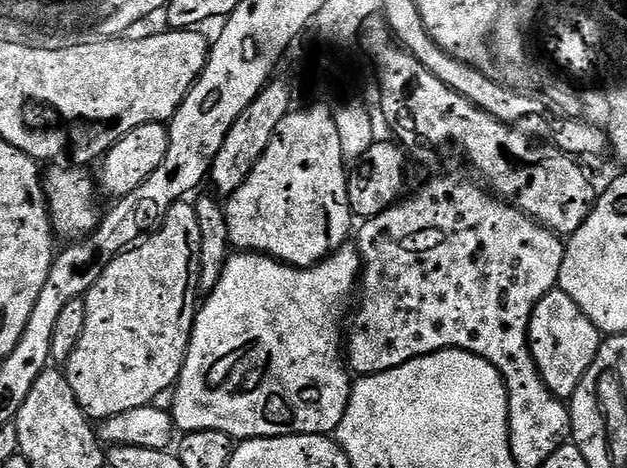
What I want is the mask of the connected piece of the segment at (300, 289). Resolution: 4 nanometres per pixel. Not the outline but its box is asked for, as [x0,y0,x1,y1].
[172,245,363,441]

